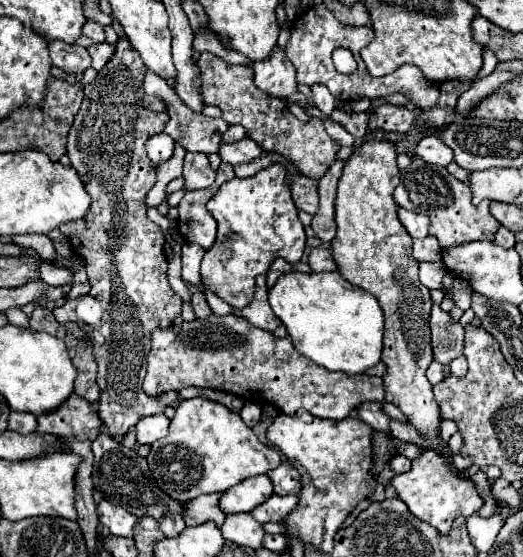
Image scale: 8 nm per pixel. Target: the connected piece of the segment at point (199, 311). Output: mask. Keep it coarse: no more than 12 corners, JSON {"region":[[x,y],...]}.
{"region":[[204,292],[192,294],[192,310],[196,318],[212,316]]}

